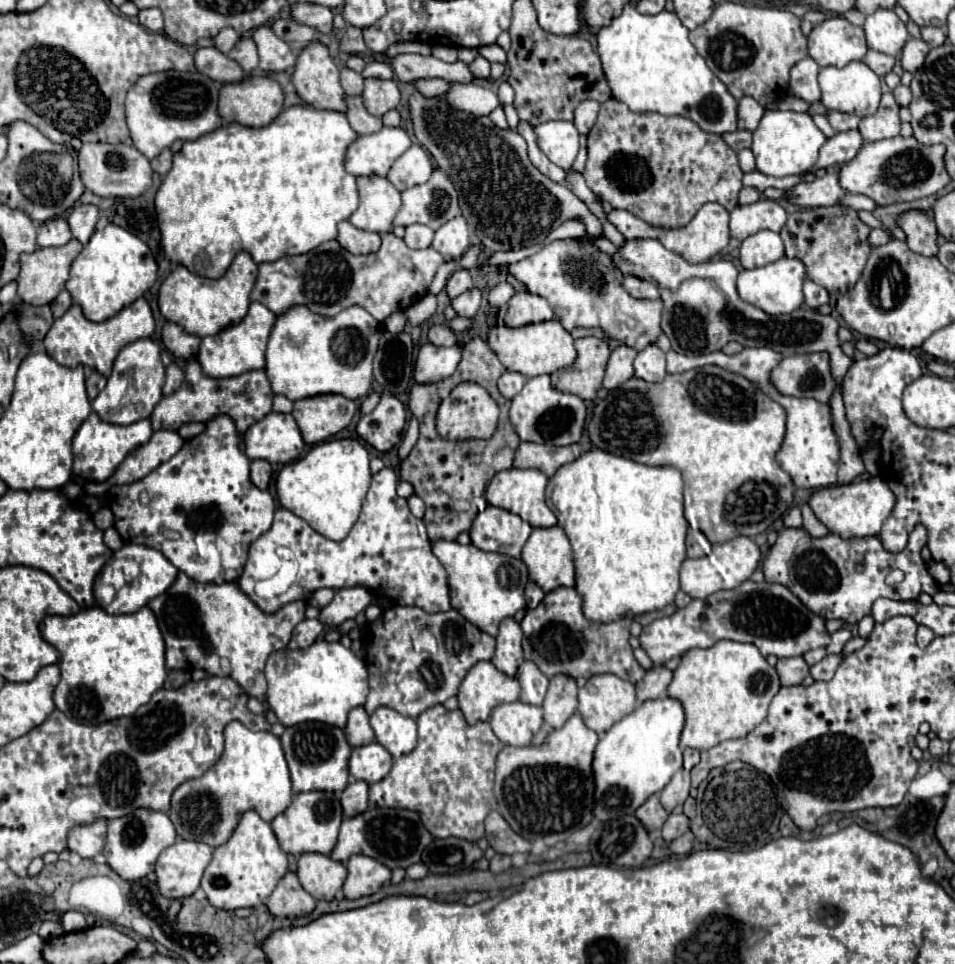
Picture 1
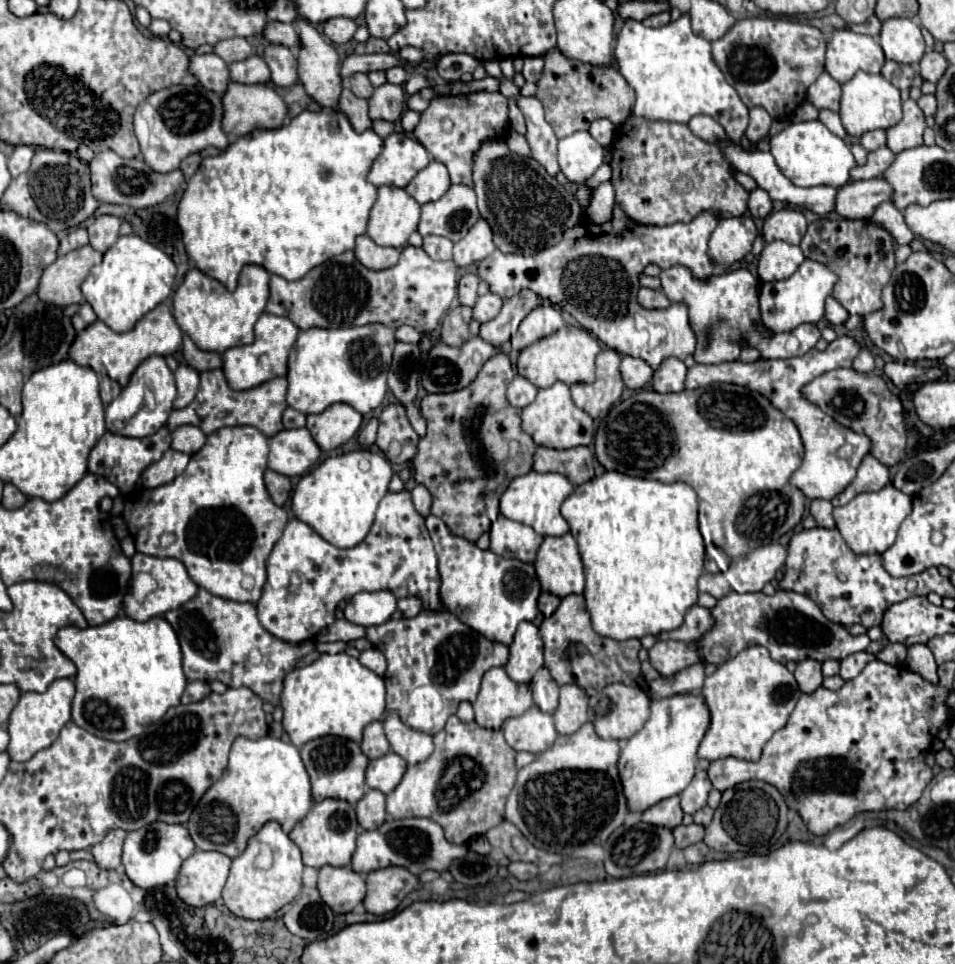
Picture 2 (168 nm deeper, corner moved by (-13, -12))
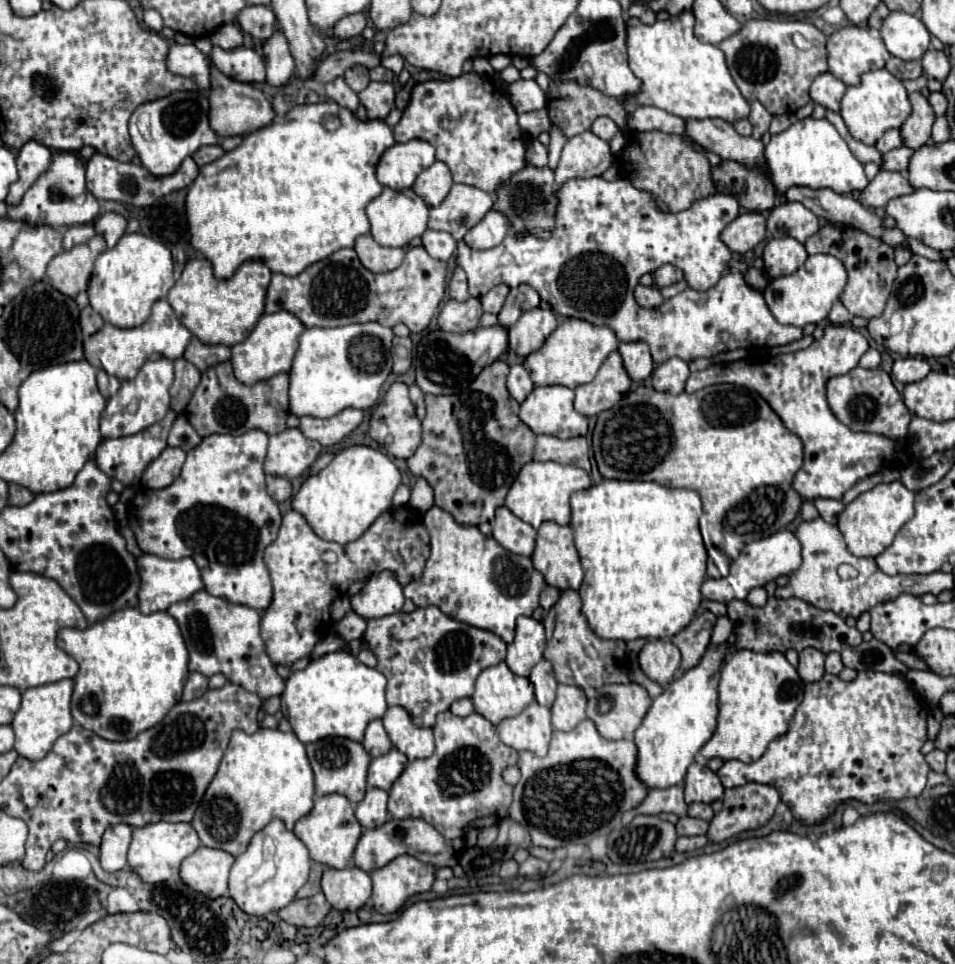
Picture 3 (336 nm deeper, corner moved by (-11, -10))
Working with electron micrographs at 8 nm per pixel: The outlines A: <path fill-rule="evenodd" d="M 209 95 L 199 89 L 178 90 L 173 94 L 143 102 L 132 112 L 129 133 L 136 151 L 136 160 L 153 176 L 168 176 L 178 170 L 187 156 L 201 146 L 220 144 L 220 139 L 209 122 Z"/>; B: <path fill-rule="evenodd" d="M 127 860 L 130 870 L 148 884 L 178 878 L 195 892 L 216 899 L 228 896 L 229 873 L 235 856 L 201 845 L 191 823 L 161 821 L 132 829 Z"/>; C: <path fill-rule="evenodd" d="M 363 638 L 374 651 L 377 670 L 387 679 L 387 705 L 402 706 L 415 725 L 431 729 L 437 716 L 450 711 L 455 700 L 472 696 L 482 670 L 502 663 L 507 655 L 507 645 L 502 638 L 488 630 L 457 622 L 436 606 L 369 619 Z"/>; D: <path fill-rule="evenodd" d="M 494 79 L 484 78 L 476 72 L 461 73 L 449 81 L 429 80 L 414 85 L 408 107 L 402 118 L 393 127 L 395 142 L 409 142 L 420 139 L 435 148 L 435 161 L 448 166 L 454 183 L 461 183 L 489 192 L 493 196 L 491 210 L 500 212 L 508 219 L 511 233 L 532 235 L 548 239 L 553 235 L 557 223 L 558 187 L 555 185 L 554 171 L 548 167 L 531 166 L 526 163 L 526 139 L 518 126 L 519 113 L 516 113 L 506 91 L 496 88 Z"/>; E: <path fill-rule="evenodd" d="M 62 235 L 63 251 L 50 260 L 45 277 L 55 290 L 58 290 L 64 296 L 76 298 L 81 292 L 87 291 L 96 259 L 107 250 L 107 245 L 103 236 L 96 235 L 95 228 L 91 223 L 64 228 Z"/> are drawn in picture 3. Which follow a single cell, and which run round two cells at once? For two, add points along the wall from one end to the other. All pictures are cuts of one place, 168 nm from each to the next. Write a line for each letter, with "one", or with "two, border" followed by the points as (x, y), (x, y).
A: one
B: two, border (200, 844), (180, 863), (178, 877)
C: one
D: two, border (527, 165), (524, 165), (509, 178), (503, 180), (495, 188), (494, 197)
E: two, border (95, 235), (85, 242), (78, 243), (63, 251)

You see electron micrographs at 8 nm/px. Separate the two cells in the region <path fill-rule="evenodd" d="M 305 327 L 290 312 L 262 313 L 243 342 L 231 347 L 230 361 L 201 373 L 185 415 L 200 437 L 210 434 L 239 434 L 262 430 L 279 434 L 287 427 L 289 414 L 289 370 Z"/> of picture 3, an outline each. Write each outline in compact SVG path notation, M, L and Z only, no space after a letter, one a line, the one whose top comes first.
M279 310L274 313L262 313L248 337L231 347L229 362L236 380L242 384L254 385L277 374L289 373L298 350L300 335L304 330L304 324L296 316L290 315L290 312Z
M221 362L201 373L198 387L191 396L185 415L200 437L210 434L239 434L262 430L268 435L279 434L287 427L289 414L289 373L281 373L254 385L238 382L231 362Z

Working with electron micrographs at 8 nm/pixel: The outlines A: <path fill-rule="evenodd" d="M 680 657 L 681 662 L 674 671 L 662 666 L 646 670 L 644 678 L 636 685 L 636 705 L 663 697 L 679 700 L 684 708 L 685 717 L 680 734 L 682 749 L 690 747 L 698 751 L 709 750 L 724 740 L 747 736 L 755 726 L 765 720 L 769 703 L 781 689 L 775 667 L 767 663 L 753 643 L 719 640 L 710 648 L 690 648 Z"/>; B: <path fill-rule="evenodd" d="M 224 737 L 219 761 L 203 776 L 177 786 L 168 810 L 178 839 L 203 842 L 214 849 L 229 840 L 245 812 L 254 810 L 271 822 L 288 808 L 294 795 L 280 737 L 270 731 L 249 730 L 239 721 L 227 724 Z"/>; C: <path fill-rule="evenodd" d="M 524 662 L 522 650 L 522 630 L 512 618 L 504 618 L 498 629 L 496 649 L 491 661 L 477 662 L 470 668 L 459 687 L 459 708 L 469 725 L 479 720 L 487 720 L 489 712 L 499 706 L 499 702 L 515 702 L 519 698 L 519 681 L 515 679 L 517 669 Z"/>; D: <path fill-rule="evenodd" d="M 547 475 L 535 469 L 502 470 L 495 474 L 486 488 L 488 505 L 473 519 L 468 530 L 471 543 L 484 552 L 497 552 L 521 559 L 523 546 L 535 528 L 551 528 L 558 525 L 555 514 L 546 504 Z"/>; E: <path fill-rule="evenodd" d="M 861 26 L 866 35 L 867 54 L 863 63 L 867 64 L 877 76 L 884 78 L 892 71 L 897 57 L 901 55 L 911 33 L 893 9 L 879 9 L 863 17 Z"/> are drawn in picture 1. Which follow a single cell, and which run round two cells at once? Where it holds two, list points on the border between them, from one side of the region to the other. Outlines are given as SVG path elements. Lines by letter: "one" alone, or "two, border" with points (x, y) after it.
A: two, border (673, 671), (672, 677), (666, 686), (666, 696)
B: one
C: two, border (490, 663), (500, 671), (514, 677)
D: two, border (488, 505), (497, 505), (517, 514), (533, 528)
E: two, border (868, 50), (874, 49), (896, 57)

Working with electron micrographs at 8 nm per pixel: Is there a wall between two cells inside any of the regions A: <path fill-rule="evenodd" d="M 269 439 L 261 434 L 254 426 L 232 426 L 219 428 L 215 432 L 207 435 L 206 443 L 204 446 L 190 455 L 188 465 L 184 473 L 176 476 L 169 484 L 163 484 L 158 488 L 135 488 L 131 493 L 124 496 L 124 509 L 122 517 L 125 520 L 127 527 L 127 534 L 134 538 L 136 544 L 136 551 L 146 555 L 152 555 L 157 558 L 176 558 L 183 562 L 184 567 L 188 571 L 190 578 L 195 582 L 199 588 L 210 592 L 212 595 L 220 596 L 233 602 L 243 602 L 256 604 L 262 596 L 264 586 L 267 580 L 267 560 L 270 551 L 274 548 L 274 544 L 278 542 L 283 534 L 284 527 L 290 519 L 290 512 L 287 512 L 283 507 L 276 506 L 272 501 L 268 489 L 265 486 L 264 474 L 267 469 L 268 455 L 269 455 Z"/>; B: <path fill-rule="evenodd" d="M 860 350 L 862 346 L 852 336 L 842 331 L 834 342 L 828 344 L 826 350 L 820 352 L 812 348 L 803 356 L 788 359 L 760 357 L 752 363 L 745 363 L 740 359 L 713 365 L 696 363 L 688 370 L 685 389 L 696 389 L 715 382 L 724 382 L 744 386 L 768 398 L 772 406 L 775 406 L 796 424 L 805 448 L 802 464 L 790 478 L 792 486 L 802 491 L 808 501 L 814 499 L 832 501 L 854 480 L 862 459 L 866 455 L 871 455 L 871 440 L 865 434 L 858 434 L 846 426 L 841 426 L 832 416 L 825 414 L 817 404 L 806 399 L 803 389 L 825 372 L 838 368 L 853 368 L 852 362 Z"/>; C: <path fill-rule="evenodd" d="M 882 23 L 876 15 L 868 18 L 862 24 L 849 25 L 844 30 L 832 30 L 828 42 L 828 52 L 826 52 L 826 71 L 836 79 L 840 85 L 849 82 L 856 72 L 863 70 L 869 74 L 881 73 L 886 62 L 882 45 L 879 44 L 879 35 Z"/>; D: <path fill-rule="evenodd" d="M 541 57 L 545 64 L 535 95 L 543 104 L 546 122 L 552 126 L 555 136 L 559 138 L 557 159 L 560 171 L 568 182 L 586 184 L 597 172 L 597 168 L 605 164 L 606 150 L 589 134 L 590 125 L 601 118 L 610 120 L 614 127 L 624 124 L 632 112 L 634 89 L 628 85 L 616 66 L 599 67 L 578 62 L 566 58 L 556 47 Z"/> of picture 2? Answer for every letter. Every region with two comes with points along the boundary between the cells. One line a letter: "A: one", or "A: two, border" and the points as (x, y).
A: one
B: one
C: two, border (846, 27), (862, 33), (877, 38)
D: two, border (588, 131), (579, 130), (559, 139)

